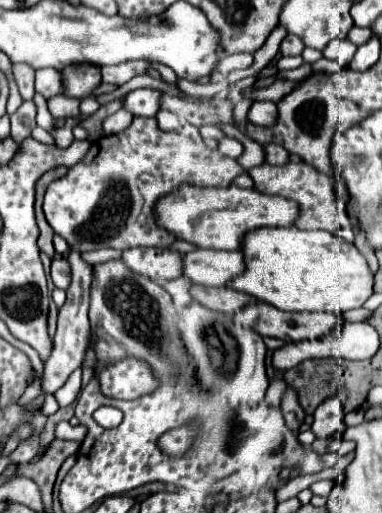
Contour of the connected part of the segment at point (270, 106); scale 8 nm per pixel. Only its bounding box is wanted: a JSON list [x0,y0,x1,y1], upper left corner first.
[249,101,277,127]

